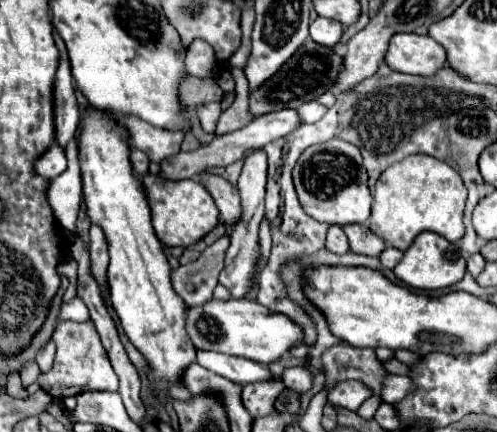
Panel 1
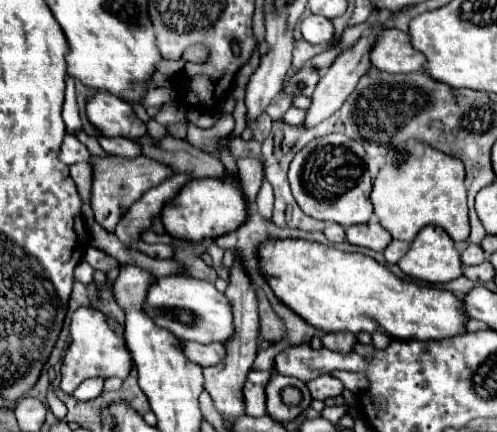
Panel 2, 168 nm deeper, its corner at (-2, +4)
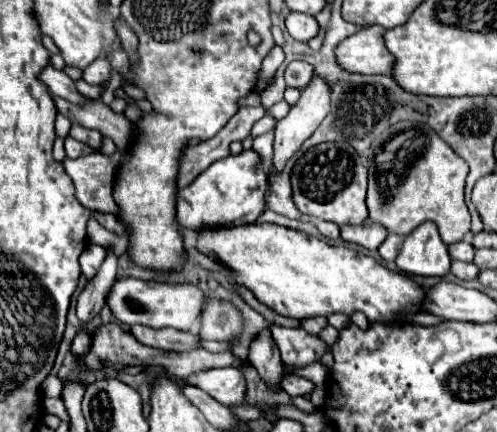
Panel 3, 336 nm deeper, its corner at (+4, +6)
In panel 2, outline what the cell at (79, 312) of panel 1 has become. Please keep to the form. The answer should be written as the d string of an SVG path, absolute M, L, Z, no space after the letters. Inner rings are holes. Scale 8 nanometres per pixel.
M85 260L75 268L75 280L83 282L83 284L91 284L93 282L93 274L95 274L95 270Z

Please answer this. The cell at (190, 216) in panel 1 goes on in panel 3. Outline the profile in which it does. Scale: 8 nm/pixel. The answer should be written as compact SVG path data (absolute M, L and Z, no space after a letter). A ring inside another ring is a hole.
M243 150L237 156L217 160L187 188L177 192L177 222L181 228L191 228L195 232L251 224L265 210L265 192L267 176L259 156L253 150Z

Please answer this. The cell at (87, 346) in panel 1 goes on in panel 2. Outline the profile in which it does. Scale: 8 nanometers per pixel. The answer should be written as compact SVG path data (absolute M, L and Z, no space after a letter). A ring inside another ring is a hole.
M79 308L71 320L71 338L73 338L73 342L67 348L67 354L61 364L61 388L67 394L71 394L87 378L117 376L117 378L125 380L129 376L129 372L133 368L131 352L127 350L125 338L111 330L103 312L99 312L95 308Z

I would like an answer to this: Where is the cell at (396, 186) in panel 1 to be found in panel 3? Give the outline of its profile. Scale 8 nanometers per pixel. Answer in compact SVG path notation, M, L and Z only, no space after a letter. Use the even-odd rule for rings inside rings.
M403 122L403 130L395 132L393 136L385 138L381 144L373 144L369 162L369 188L367 188L367 208L369 218L381 226L385 226L389 232L407 236L411 230L415 230L421 222L431 220L437 224L439 234L445 244L453 244L463 240L463 236L471 228L471 216L463 200L463 188L467 178L467 162L461 160L429 126Z

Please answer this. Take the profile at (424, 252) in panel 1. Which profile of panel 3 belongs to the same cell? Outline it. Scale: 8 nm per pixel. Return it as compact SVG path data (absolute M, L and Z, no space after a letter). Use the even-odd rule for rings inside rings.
M423 222L407 234L395 264L407 274L445 276L451 268L451 256L447 244L437 232L437 226L433 222Z

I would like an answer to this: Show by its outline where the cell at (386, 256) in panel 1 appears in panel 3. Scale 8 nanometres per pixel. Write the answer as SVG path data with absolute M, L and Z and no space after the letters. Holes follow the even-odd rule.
M389 234L385 238L385 242L379 246L379 256L383 260L395 260L399 250L401 250L401 246L403 246L403 238L397 236L397 234Z

